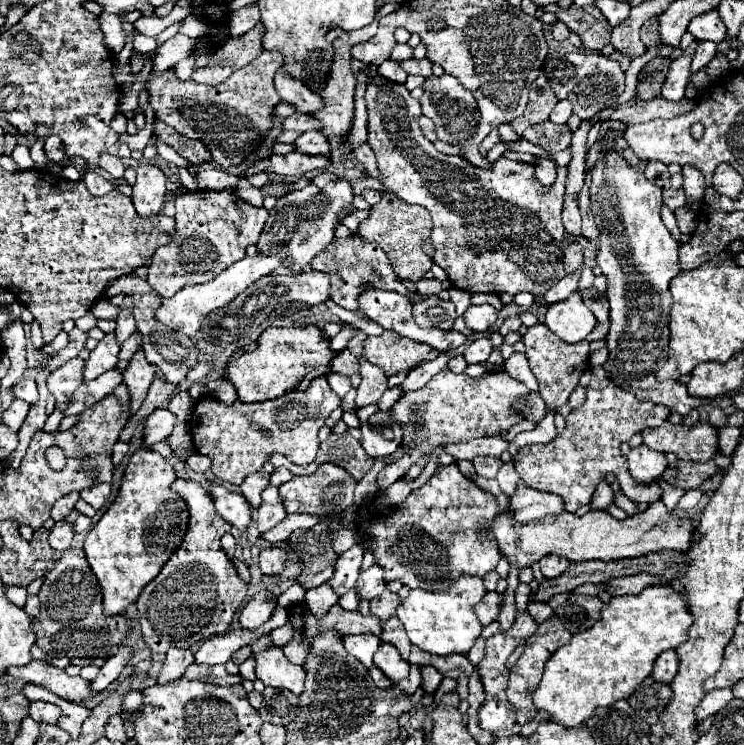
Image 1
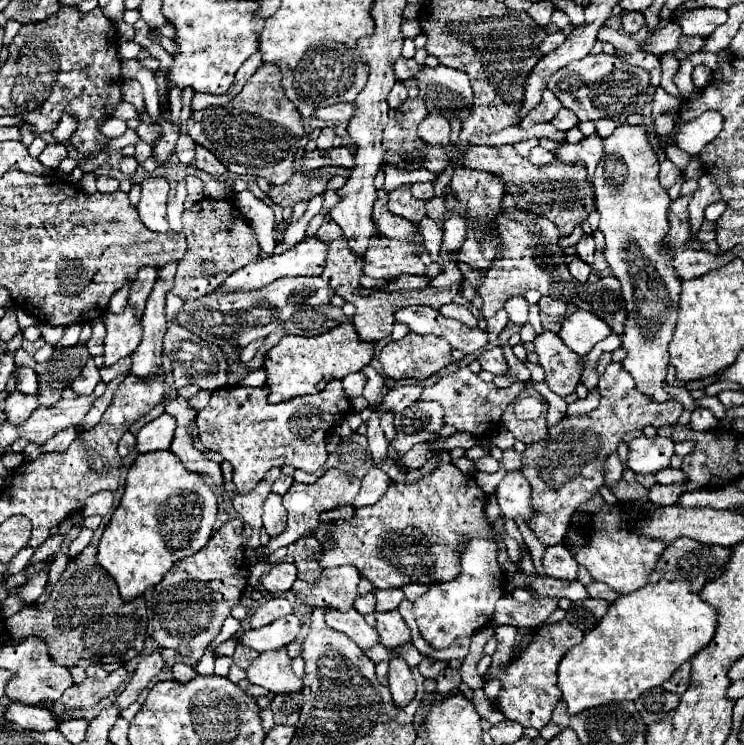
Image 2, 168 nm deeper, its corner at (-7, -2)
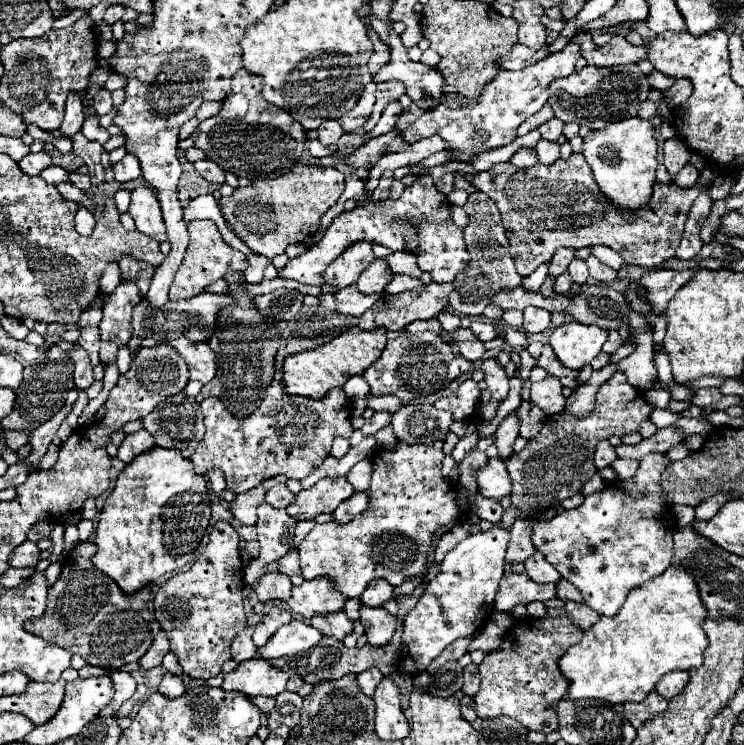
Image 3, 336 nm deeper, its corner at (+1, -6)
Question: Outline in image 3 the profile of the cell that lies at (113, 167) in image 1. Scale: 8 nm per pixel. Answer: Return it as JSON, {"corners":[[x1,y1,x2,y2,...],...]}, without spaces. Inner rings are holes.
{"corners":[[126,153,124,159,114,165,114,179,120,183,126,183,126,181,132,181,138,177,140,177,140,163,134,155]]}

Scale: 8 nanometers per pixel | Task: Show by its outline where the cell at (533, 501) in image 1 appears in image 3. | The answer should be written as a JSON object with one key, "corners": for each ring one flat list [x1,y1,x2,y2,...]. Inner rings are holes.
{"corners":[[500,457,490,459,488,465,478,471,478,491,484,497,496,499,496,501,510,495,512,481,510,481,506,465,504,465,504,461]]}

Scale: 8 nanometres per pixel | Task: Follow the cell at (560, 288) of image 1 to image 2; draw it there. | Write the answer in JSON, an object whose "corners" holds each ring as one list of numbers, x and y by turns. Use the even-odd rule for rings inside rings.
{"corners":[[542,297,538,301,540,313,550,315,550,317,564,317,568,313,568,305,562,305,560,299,552,299,552,297]]}

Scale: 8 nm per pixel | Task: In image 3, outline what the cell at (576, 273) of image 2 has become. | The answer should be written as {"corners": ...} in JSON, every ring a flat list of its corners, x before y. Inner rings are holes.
{"corners":[[564,271,562,275,556,277,556,281,554,281,554,291,556,291,556,293,568,293,568,291,572,289,572,285,574,285,574,283,572,283,572,277]]}

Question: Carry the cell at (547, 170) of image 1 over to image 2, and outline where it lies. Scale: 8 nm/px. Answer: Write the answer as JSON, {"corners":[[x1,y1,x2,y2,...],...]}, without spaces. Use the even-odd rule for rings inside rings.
{"corners":[[534,147,534,149,530,151,528,159,530,159,536,167,540,167,540,165,550,163,550,161,554,159,554,155,552,155,552,153,548,153,548,151,546,151,546,149,542,149,542,147]]}

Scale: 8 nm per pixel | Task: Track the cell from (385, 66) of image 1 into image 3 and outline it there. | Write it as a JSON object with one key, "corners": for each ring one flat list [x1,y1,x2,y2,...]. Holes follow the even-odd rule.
{"corners":[[392,101,392,103,388,103,386,109,382,111,382,115,380,115,378,125,376,125,368,135,370,135,370,137,378,137,378,135,384,135,384,133,392,131,394,125,396,125,396,121,398,121,398,117,400,117,400,113,402,113,400,101]]}

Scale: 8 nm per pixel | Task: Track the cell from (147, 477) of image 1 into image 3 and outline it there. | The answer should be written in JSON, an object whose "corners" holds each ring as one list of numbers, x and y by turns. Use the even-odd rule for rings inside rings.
{"corners":[[154,447,138,455,118,475,116,487,100,513,94,539,98,551,92,563,112,577,126,595,136,593,166,573,190,567,208,521,206,479,194,473,192,461,184,459,178,449]]}

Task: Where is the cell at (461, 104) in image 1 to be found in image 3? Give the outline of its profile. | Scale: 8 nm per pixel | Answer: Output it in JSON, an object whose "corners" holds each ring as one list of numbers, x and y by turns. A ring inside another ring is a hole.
{"corners":[[366,3,362,5,362,9,358,11,358,15,360,15,360,17,368,17,370,23,372,23,372,27,374,27,374,31,376,31,376,33,380,35,380,39,382,39,384,43,388,43,390,49,392,49,392,55,390,55,388,65,384,65,384,67,374,75,374,81,390,81,390,79,402,81,402,83,406,85,408,97,410,97,418,107,422,107,422,109,432,109,432,107,440,105,440,103,444,101,444,77,440,75,440,71,438,71,436,67,428,67,428,65,424,65,424,63,414,63,414,61,410,61,410,57,408,57,404,45,400,43,400,37,398,37,384,21,378,21,378,19,370,17]]}

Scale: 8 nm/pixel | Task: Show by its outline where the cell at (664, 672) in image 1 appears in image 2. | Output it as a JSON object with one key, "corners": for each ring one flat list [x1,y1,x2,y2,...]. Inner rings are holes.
{"corners":[[682,663,678,669,676,669,676,673,662,685,666,691,670,691,670,693,678,693,678,695,682,695,686,689,688,689,688,685,690,685,690,663]]}

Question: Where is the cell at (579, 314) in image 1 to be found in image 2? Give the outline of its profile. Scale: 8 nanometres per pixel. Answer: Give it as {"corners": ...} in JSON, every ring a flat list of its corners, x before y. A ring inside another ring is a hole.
{"corners":[[576,311,562,321,558,335,570,351,584,357,598,341,606,339,610,333,612,329,600,317,588,311]]}

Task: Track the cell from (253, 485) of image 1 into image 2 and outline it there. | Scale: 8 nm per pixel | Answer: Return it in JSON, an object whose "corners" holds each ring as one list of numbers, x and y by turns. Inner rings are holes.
{"corners":[[272,467,272,471,268,471,268,475,250,493,236,495,232,499,236,513,242,517,244,523,248,523,252,527,252,535,246,543,251,548,261,546,259,534,262,529,262,505,272,489,272,483,278,479,280,473,282,473,280,467]]}

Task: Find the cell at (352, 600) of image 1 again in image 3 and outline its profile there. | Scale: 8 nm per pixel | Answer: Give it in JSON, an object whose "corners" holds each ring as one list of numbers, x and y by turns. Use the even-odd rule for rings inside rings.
{"corners":[[344,611,336,615,322,615,322,617,312,617,310,625,322,631,324,637,332,637,336,641,344,641,346,635,352,635,352,621,346,617]]}

